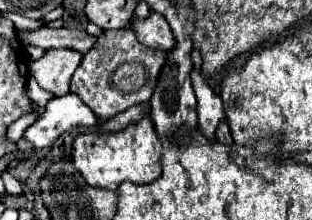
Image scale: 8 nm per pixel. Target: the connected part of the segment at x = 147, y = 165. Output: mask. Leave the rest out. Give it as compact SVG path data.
M143 117L141 123L129 125L125 131L119 133L79 135L73 143L73 163L75 169L85 177L87 185L109 189L113 193L117 193L117 187L123 181L135 185L147 185L157 181L161 175L161 155L163 143L159 141L149 117Z

